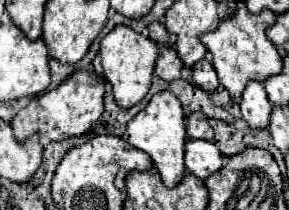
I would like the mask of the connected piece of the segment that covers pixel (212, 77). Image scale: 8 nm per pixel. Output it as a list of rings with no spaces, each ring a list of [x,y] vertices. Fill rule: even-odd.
[[[208,59],[198,61],[192,67],[192,73],[194,73],[194,83],[200,89],[204,89],[204,91],[216,91],[216,87],[218,87],[218,75],[214,71],[214,65]]]

